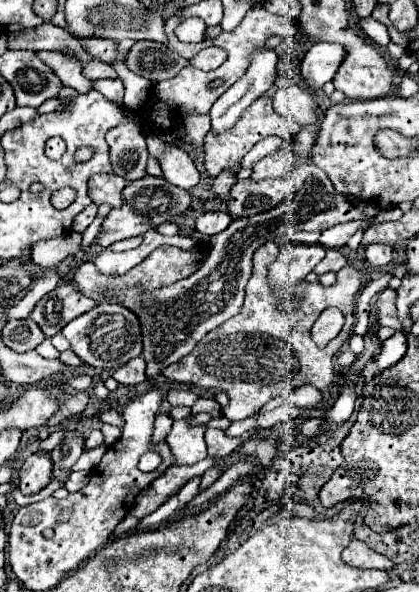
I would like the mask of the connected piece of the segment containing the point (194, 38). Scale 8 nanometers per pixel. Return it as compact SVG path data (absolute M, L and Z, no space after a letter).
M183 17L175 35L184 43L198 43L204 39L206 25L204 21L198 17Z

